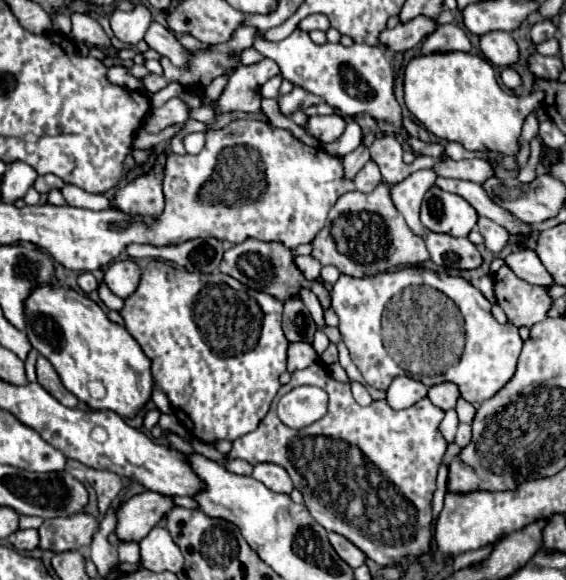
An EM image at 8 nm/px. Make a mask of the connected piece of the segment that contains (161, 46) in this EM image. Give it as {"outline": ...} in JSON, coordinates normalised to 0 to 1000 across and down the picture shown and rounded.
{"outline":[[[267,38],[263,55],[256,59],[256,72],[277,86],[284,97],[295,97],[313,117],[334,117],[334,86],[323,83],[313,62],[292,45]]]}

